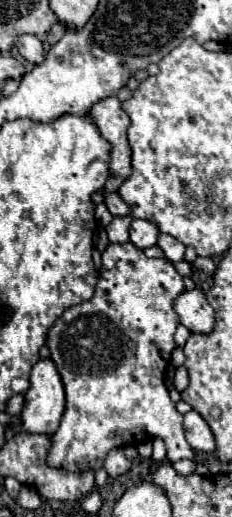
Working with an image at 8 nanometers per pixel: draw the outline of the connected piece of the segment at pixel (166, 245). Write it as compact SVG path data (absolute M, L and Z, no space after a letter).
M161 234L157 246L165 252L165 258L169 258L171 262L179 262L179 260L183 260L185 246L183 246L179 240L175 240L173 236L169 236L169 234Z

